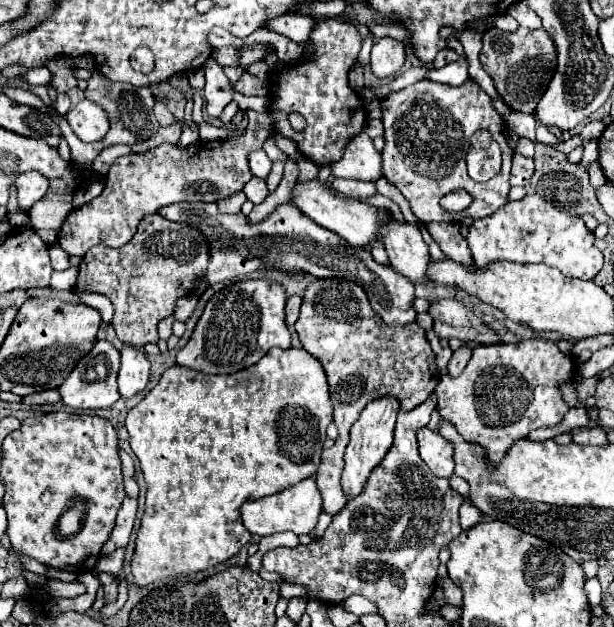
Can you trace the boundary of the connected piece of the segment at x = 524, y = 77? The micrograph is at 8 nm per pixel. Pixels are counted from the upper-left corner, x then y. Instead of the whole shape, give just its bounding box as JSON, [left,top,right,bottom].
[479,27,555,113]

